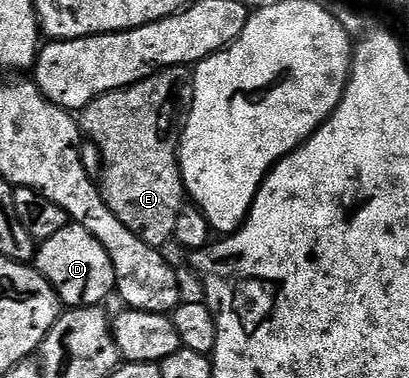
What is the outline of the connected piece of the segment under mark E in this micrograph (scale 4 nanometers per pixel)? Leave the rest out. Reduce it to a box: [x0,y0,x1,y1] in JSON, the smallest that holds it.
[80,67,192,247]

